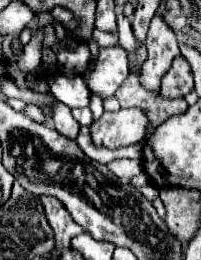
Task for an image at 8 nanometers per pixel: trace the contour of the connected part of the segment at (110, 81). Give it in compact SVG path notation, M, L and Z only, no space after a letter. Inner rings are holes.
M114 45L114 47L100 47L100 55L88 61L88 67L82 77L90 93L96 93L102 99L106 99L114 97L116 89L122 85L128 73L130 73L128 53L120 45Z

